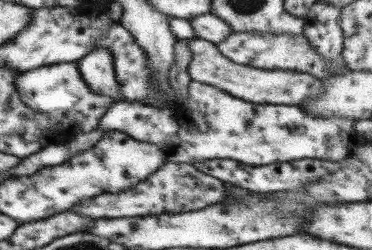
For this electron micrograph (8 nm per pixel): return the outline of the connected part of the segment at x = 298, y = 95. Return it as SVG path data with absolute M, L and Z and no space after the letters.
M195 37L184 41L190 52L190 59L186 64L190 81L213 86L245 102L299 107L303 104L303 100L307 100L323 88L322 82L309 74L283 72L283 70L257 70L257 68L231 62L217 50L216 45L209 41Z

